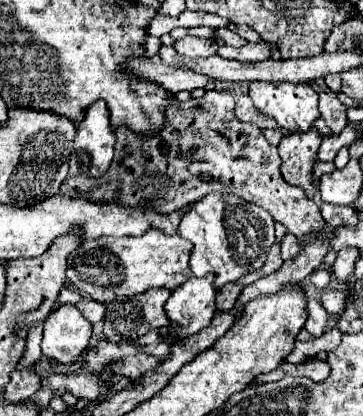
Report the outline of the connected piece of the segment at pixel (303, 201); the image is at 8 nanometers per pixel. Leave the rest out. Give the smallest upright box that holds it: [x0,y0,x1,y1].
[60,90,326,240]

